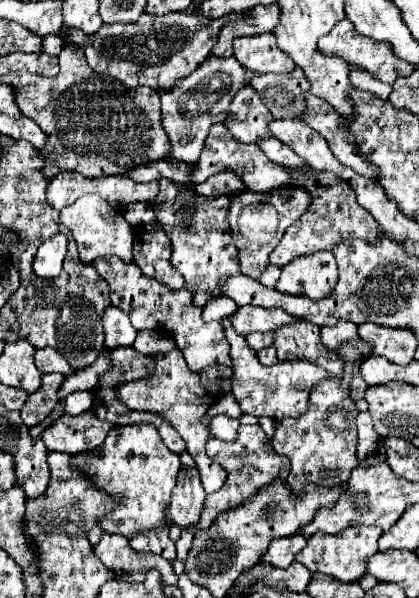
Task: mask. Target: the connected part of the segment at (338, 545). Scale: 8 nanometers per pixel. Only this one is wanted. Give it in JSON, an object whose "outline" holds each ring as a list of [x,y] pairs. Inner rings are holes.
{"outline":[[[354,526],[346,528],[340,534],[326,534],[326,532],[316,532],[314,536],[308,538],[308,544],[304,550],[296,554],[296,560],[304,564],[310,572],[324,572],[328,576],[338,578],[340,582],[356,582],[364,576],[366,572],[366,560],[368,556],[378,552],[378,538],[382,530],[378,526]]]}

